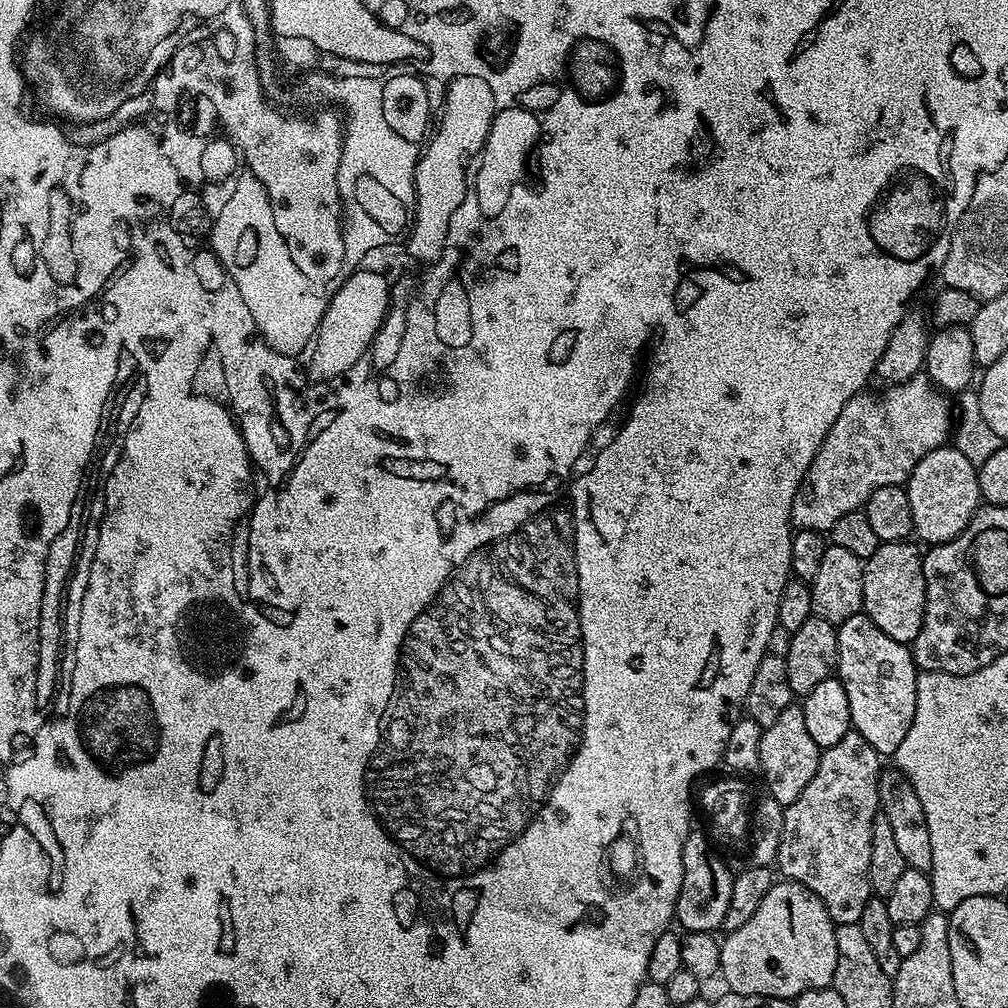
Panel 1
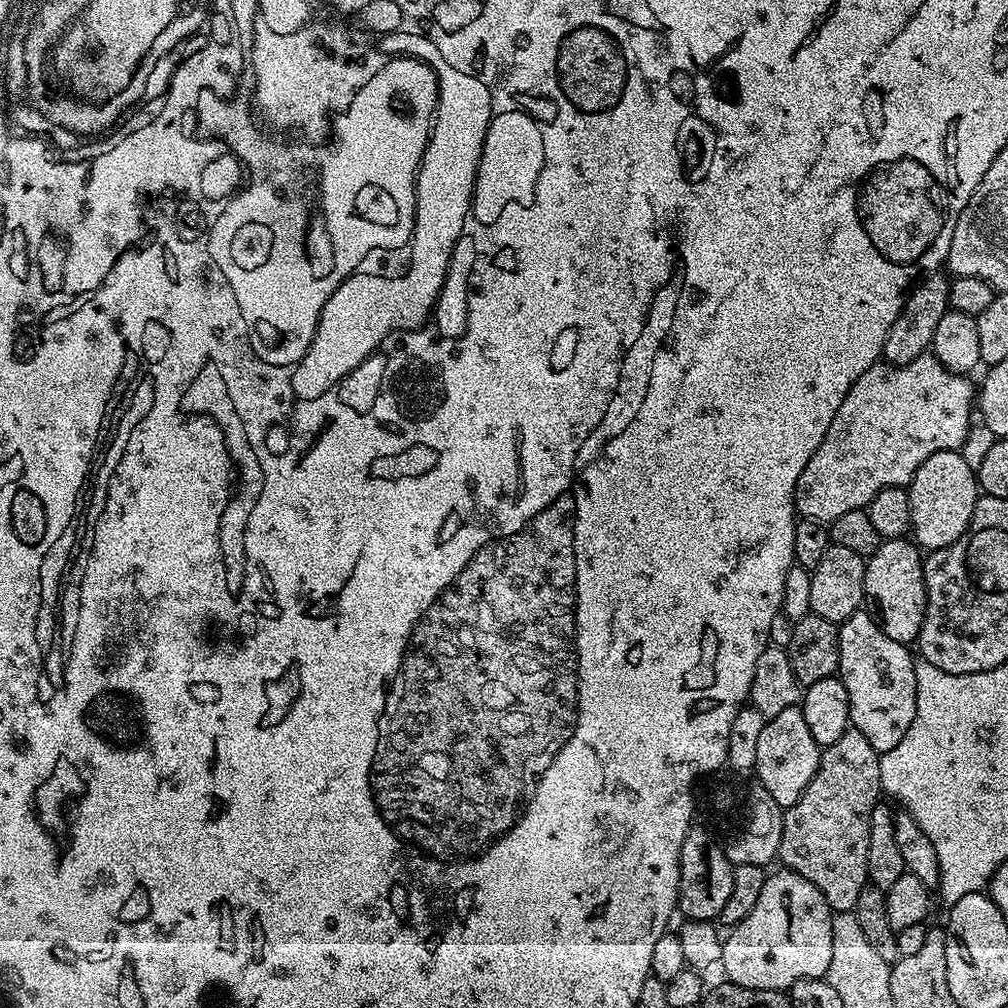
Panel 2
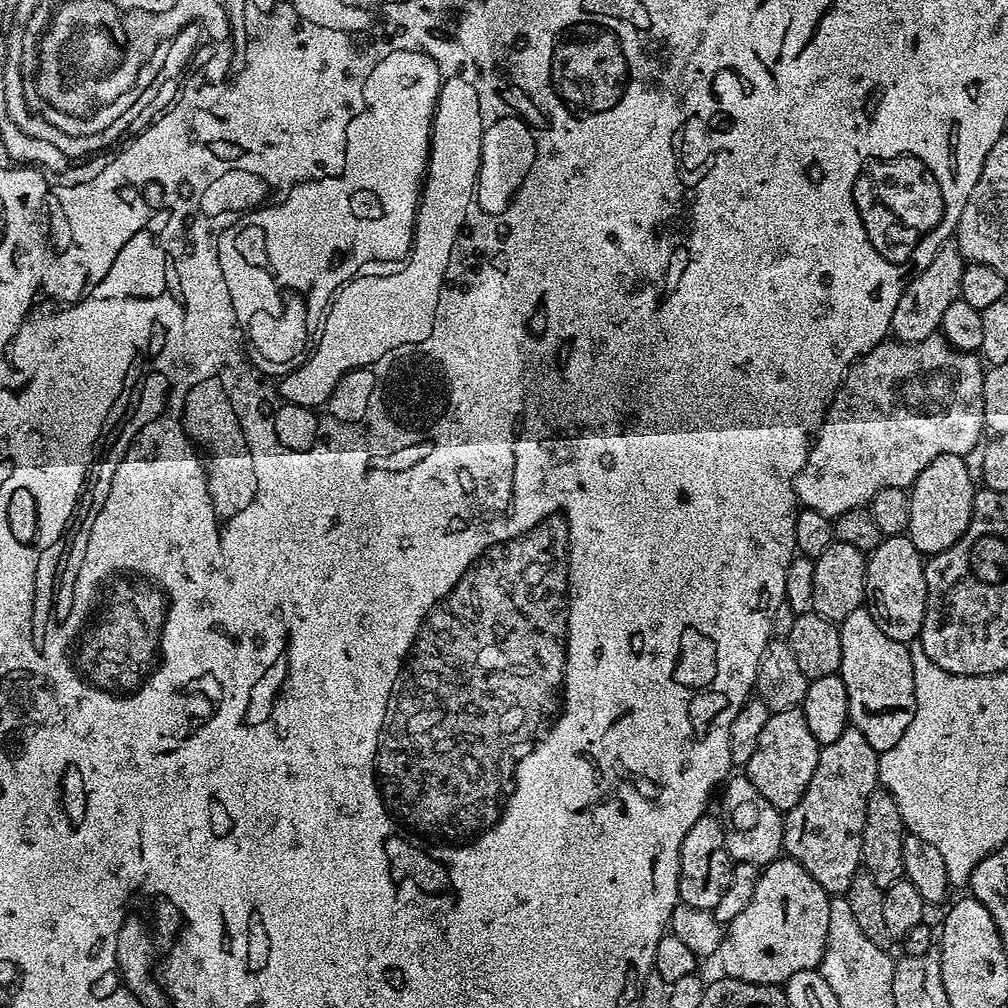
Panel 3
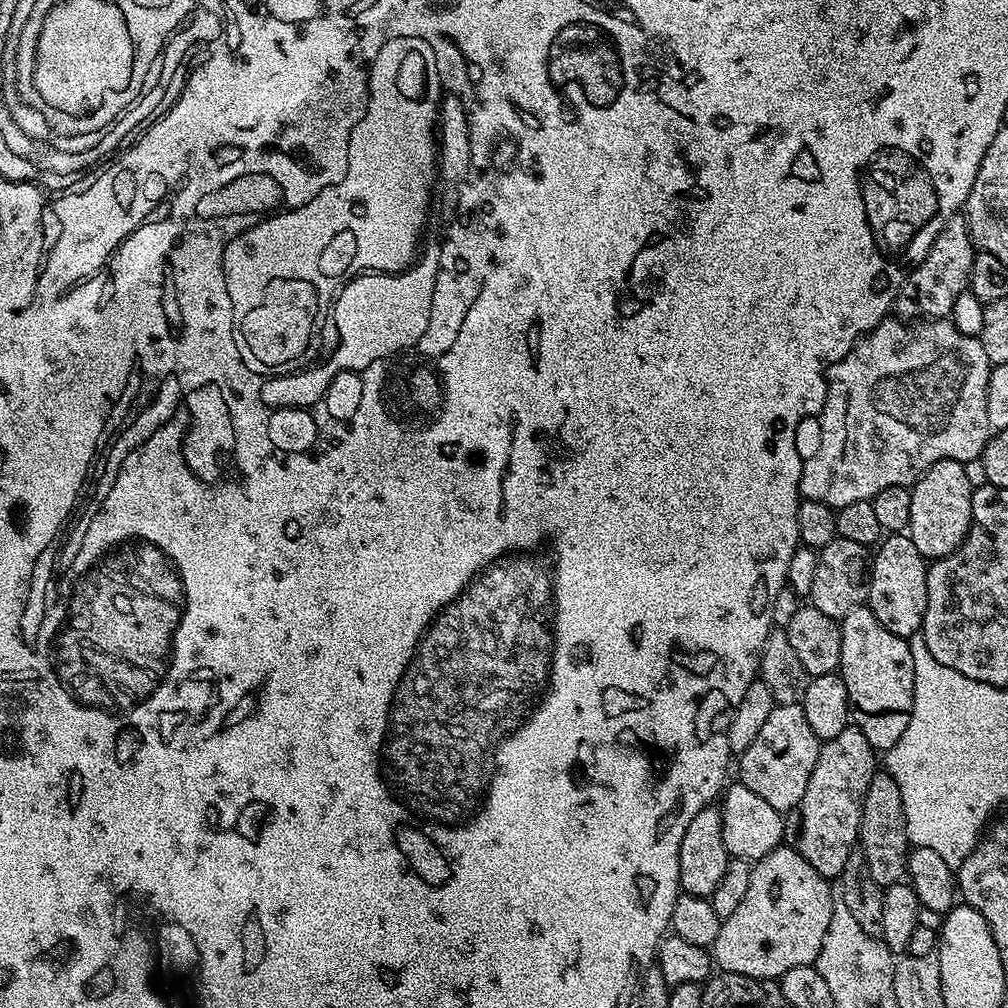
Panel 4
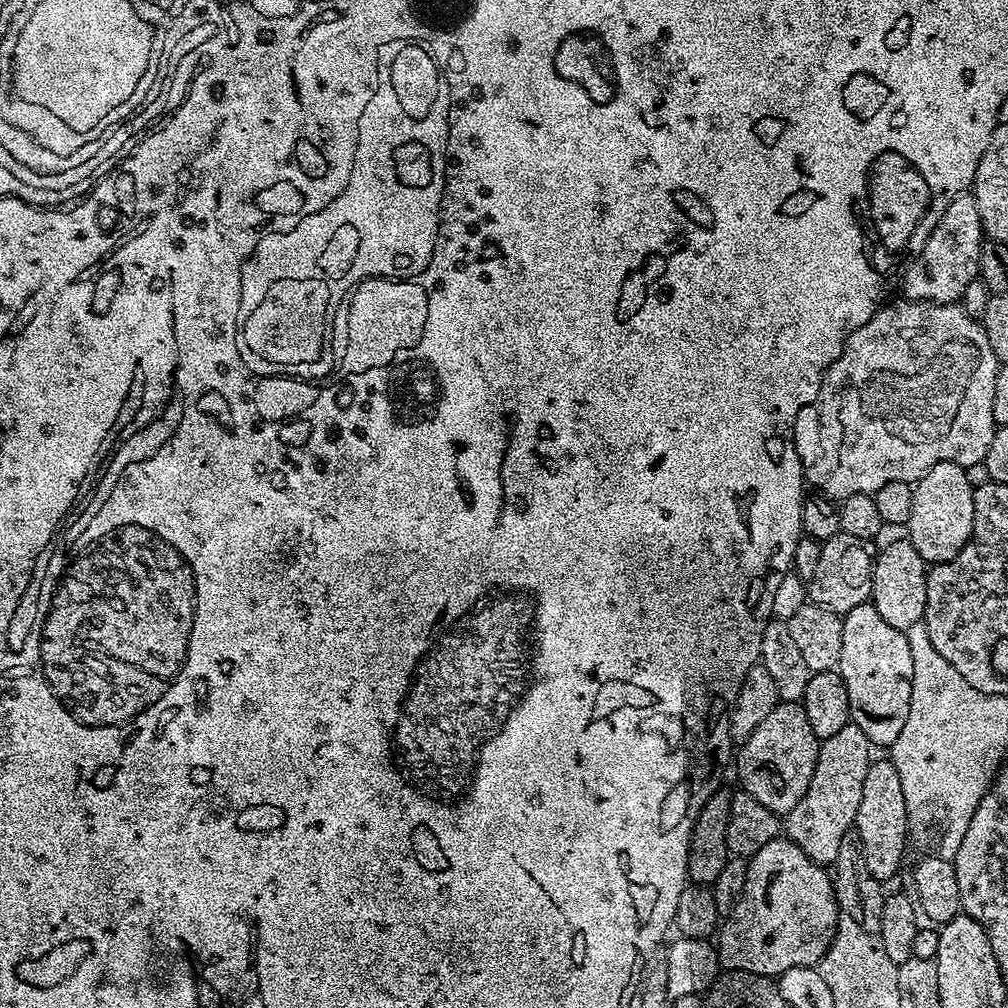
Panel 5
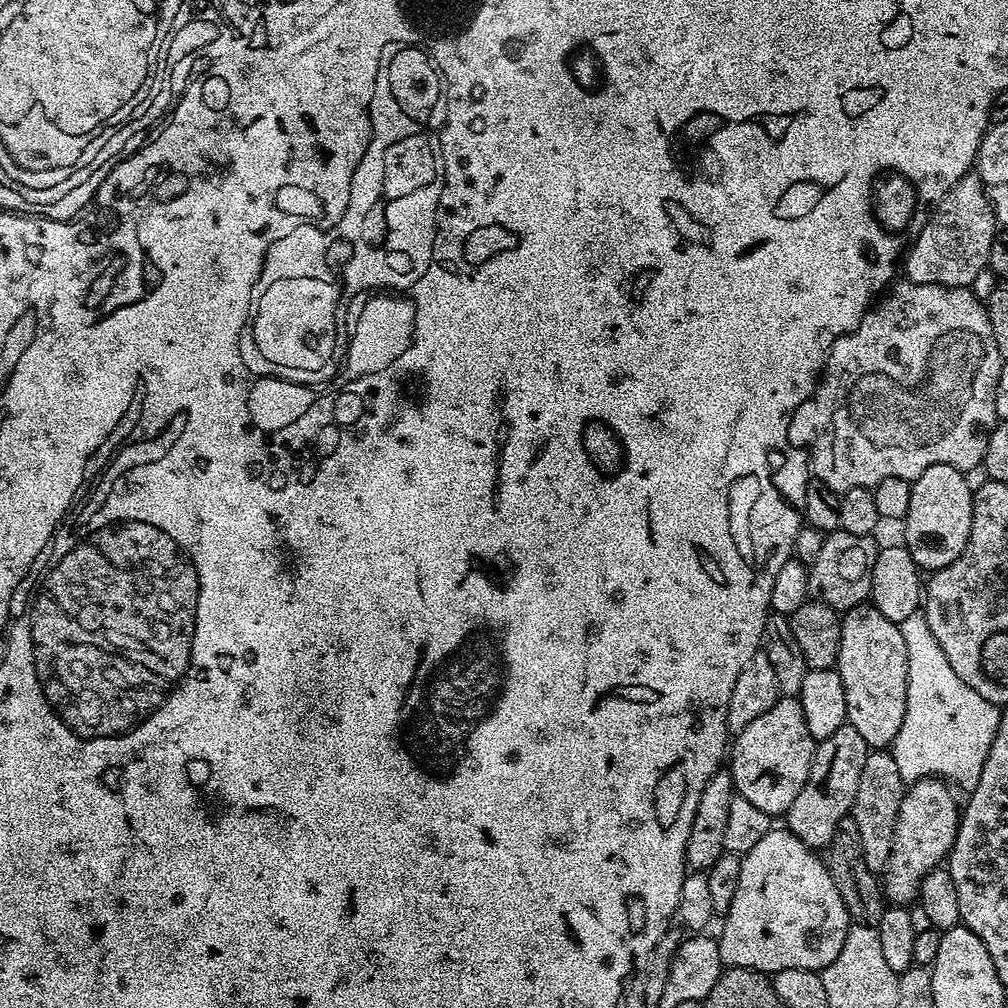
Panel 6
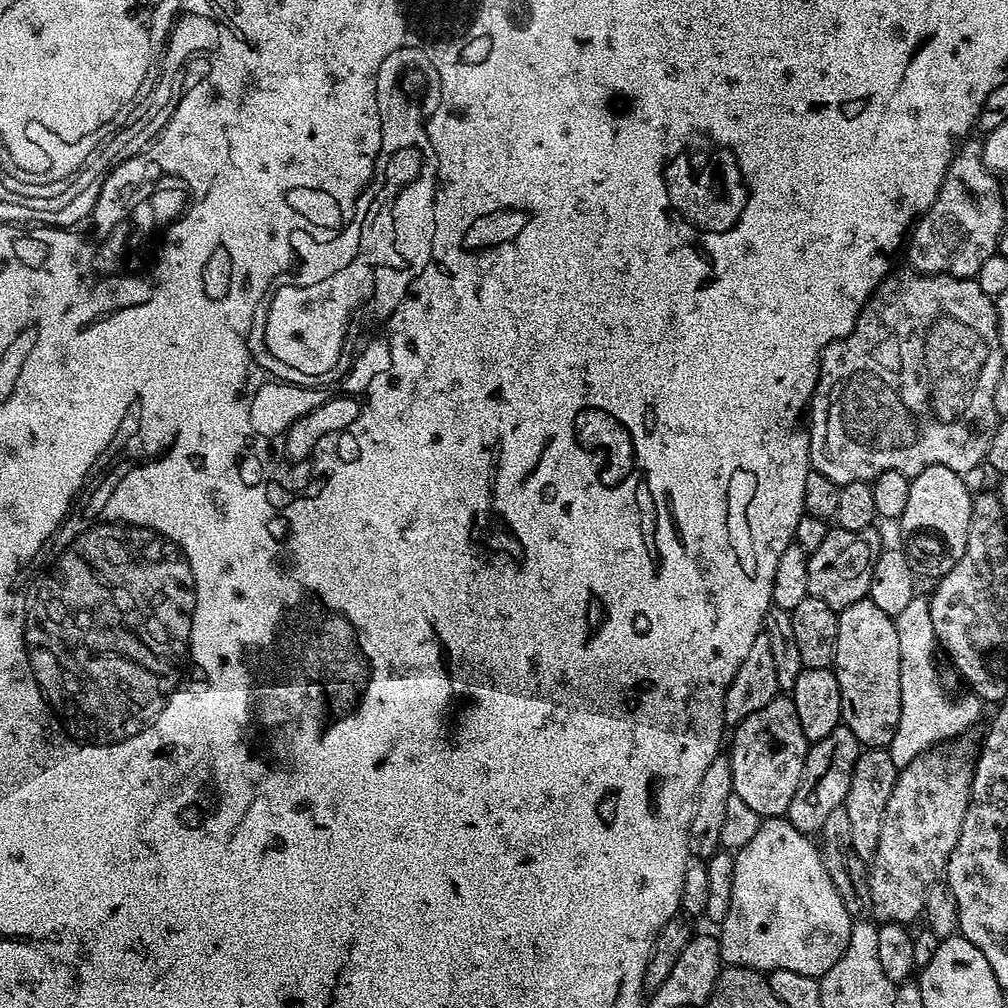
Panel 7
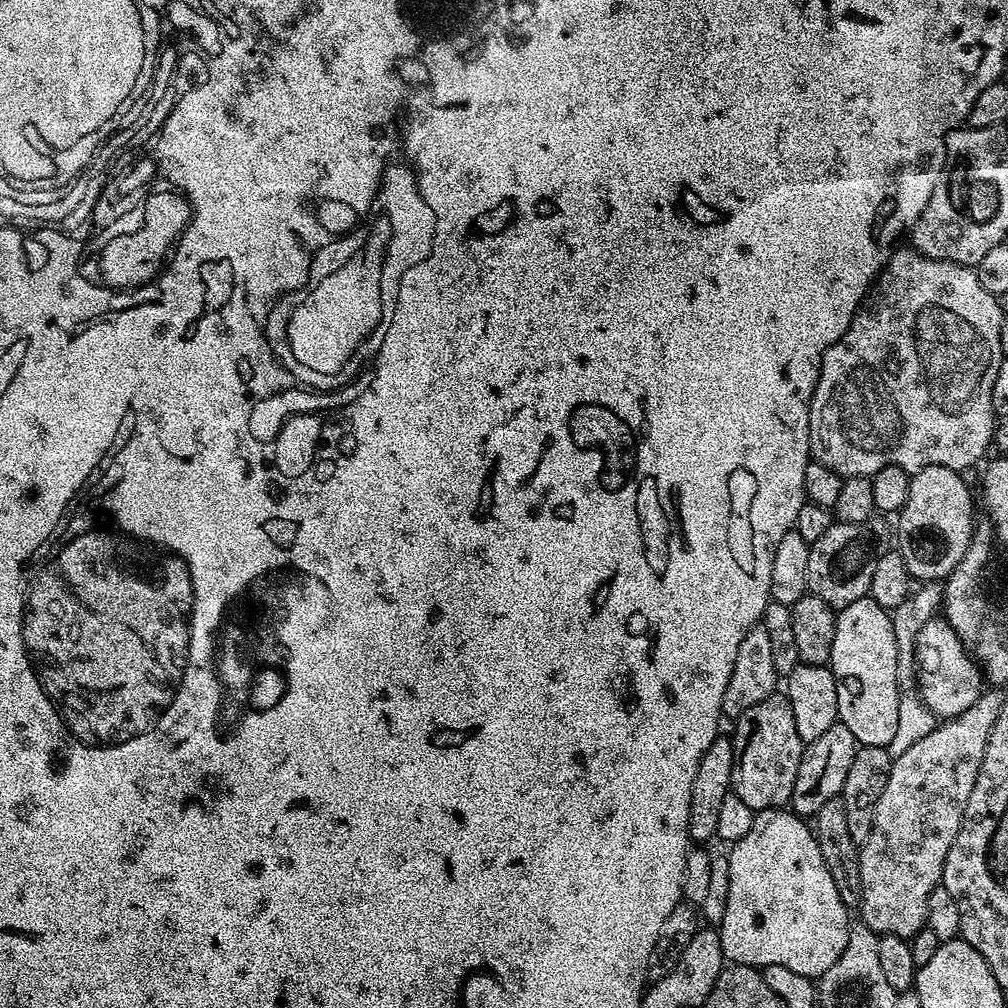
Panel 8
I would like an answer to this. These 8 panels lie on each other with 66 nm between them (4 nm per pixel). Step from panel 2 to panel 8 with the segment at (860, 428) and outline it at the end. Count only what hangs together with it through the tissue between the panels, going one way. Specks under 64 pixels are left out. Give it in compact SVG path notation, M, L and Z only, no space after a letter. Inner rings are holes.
M911 246L897 247L888 264L877 276L875 284L869 288L868 295L856 309L846 334L842 334L838 342L829 346L822 358L820 377L812 395L810 410L811 459L822 462L830 470L837 472L841 478L845 476L870 478L878 470L882 470L882 466L902 466L902 470L915 474L926 466L946 466L959 470L971 464L979 465L984 451L993 443L994 429L998 423L998 418L990 406L994 377L998 374L998 366L1006 358L1006 353L1002 350L1002 342L998 338L998 330L1002 330L1000 301L994 294L990 294L990 290L982 286L982 282L978 282L975 267L926 258Z

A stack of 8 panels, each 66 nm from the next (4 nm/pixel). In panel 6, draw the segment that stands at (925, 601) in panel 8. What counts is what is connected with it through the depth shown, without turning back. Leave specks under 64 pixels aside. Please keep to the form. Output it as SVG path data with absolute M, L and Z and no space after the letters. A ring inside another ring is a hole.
M923 611L910 614L910 618L900 623L900 629L906 641L908 681L902 730L898 730L890 745L894 762L898 762L898 774L906 782L939 778L957 789L971 790L982 774L994 734L1000 728L1001 709L970 690L954 674L950 662L946 662L946 654L942 654L942 646L930 634Z

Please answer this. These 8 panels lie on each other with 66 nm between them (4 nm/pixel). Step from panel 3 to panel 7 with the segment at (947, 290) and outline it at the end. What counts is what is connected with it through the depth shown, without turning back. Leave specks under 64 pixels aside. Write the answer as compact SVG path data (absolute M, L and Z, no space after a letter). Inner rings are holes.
M968 144L964 149L957 151L953 155L952 161L946 174L944 175L944 181L942 186L938 190L938 194L934 198L934 202L928 207L927 212L916 221L914 227L910 232L910 239L906 244L906 252L908 248L908 260L907 263L911 265L913 269L917 272L924 273L925 276L962 276L965 278L974 278L978 274L978 270L982 270L982 262L986 262L986 258L997 255L998 249L1000 247L1000 235L1002 230L1006 226L1006 220L1004 220L1004 196L1002 193L1002 185L996 175L996 173L991 172L991 170L984 165L983 155L978 151L972 144Z

